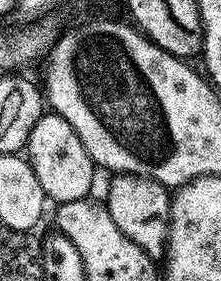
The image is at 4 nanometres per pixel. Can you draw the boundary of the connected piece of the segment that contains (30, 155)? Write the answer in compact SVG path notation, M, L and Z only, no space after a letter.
M45 113L40 116L38 125L34 125L28 138L26 158L38 177L38 185L42 185L45 196L51 202L53 199L53 204L89 198L91 191L88 190L92 187L92 171L94 172L92 158L79 140L78 133L60 114Z

